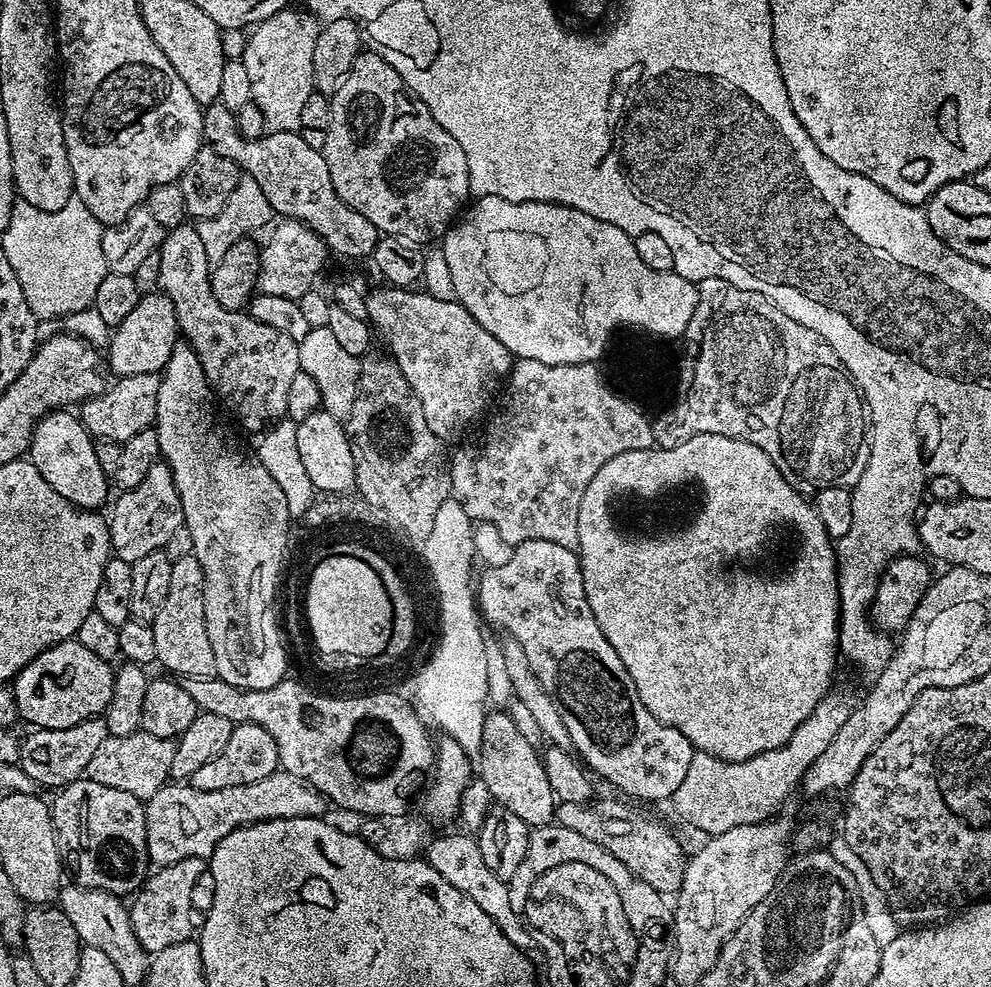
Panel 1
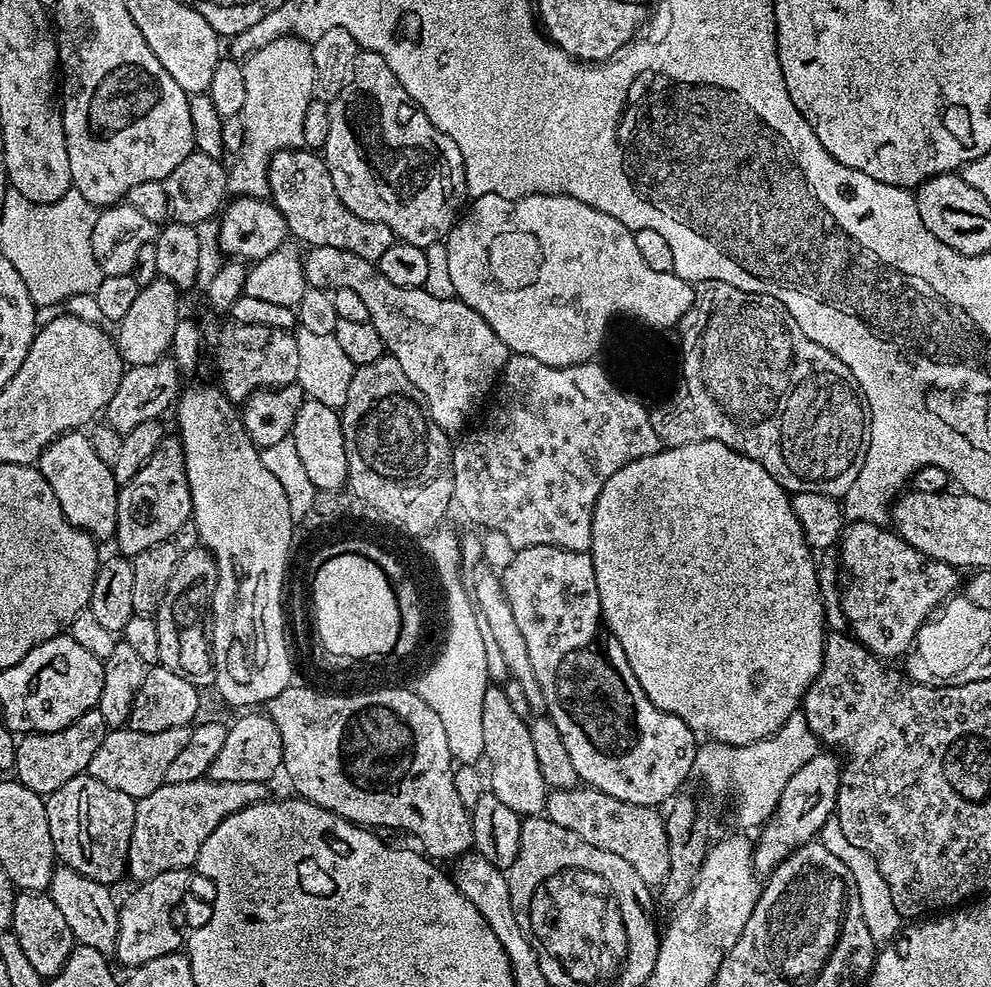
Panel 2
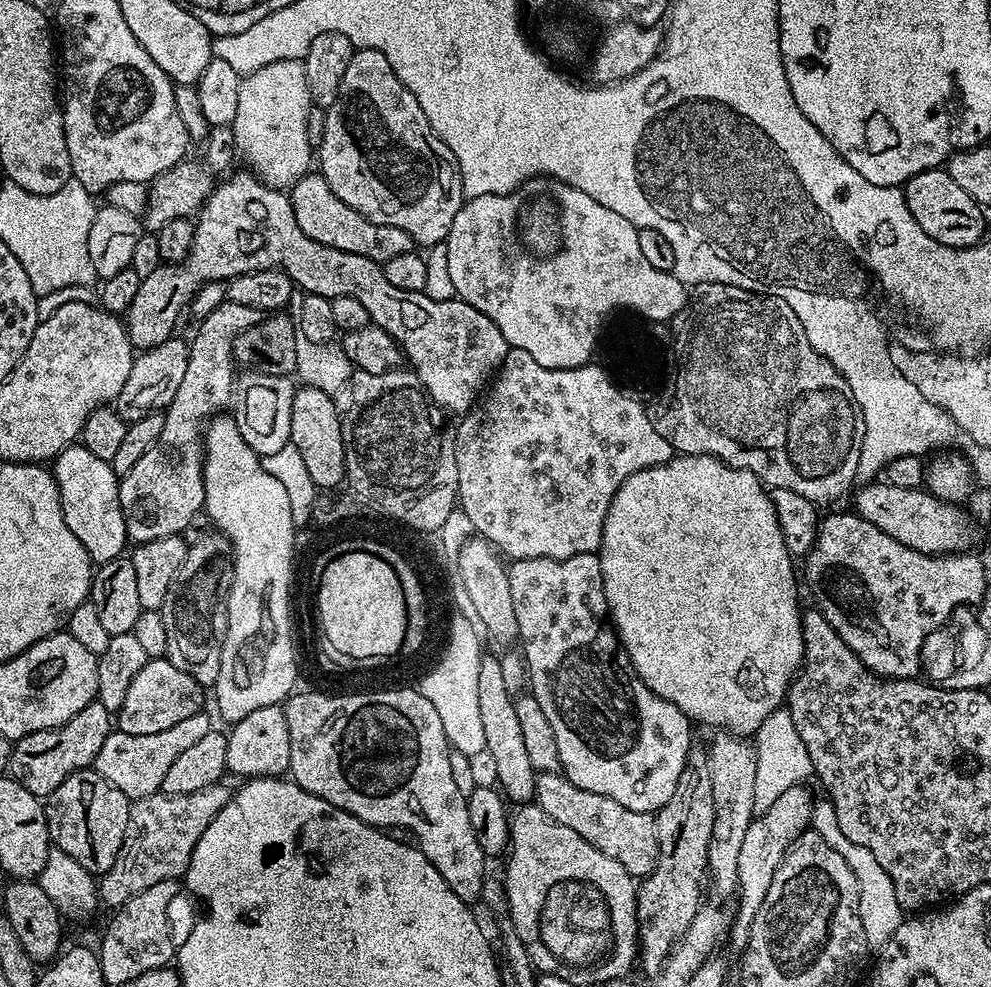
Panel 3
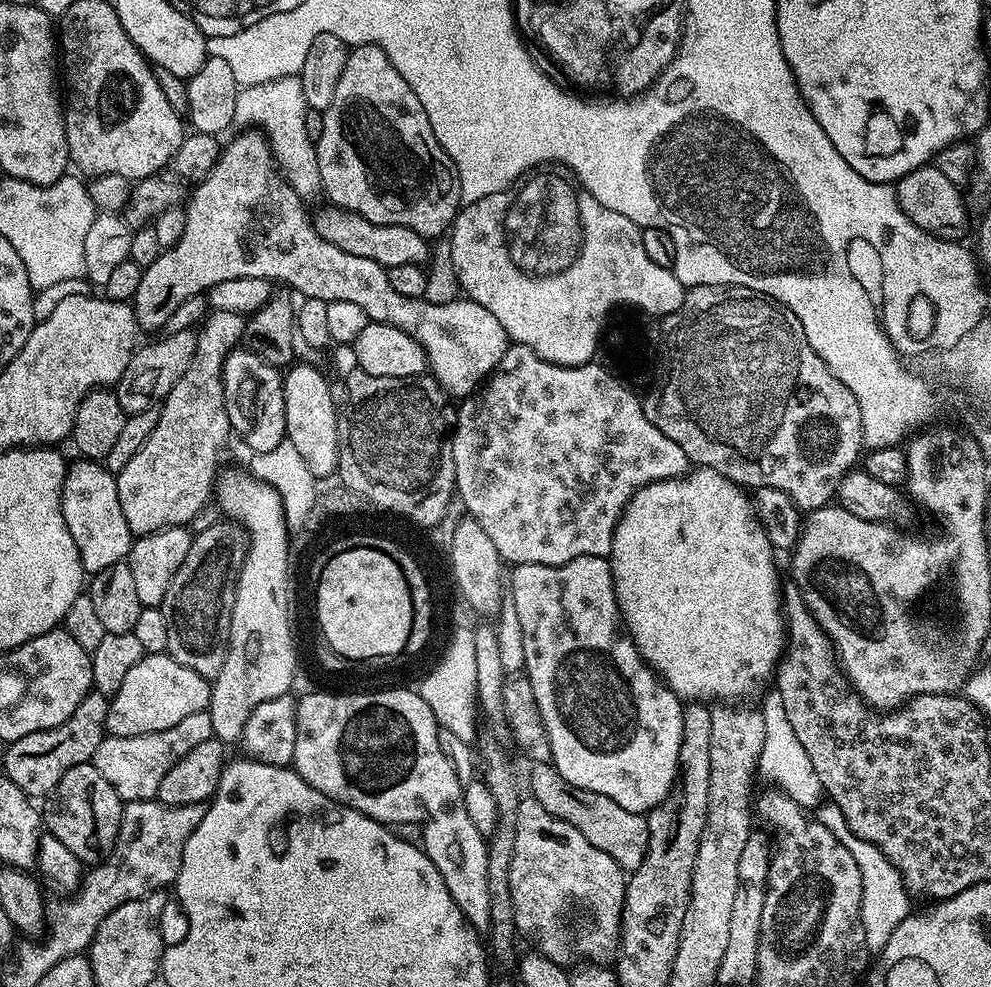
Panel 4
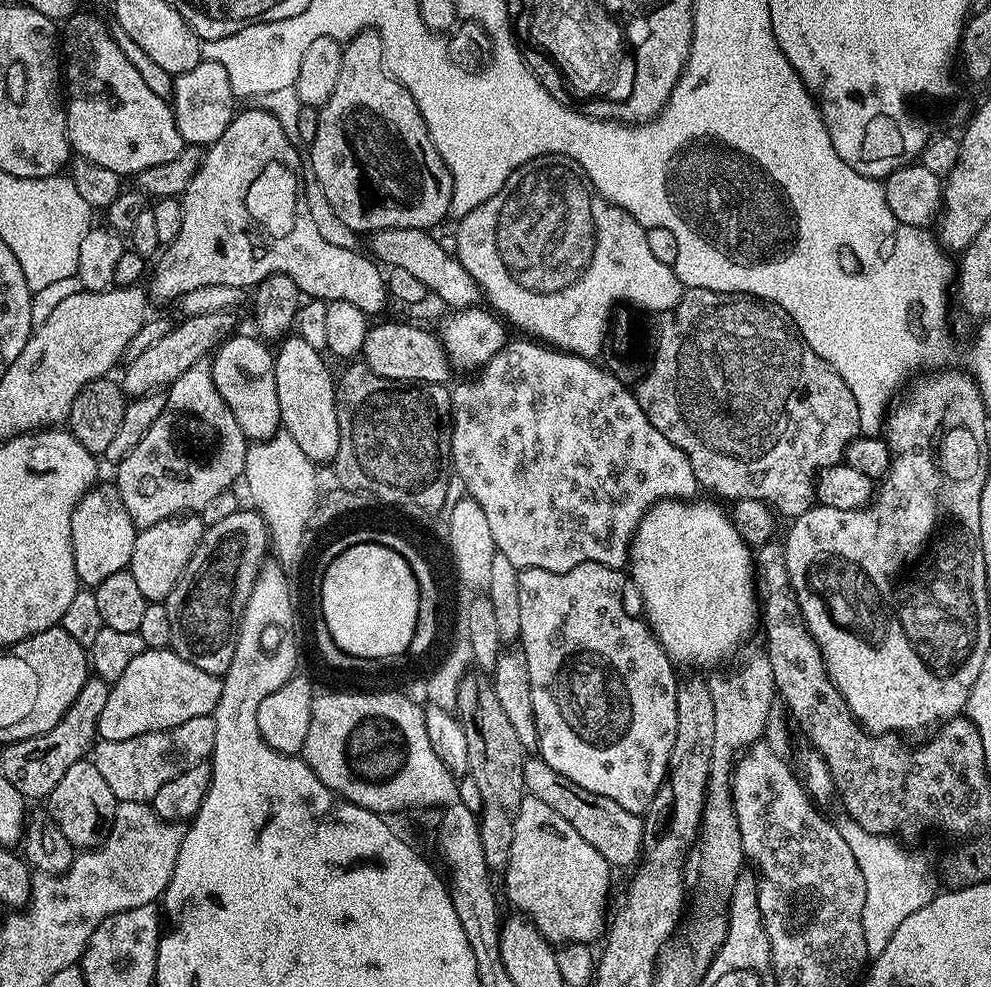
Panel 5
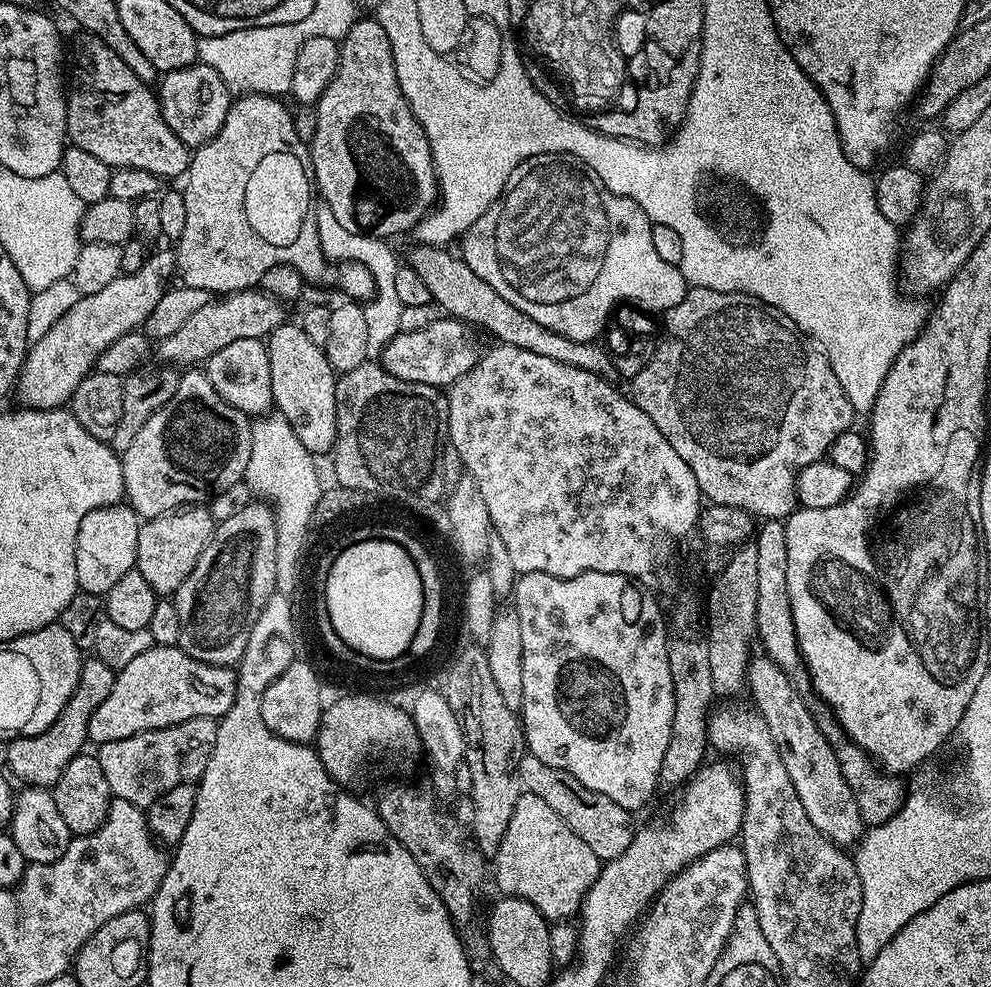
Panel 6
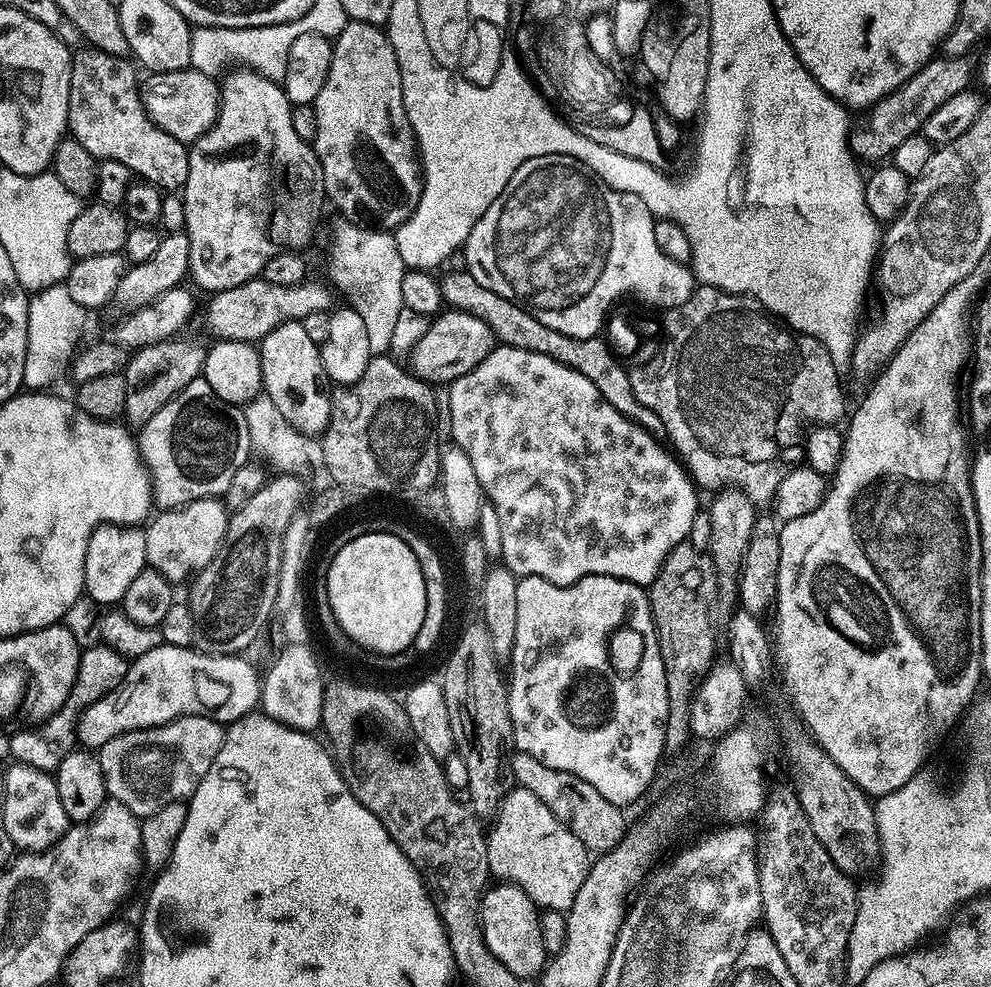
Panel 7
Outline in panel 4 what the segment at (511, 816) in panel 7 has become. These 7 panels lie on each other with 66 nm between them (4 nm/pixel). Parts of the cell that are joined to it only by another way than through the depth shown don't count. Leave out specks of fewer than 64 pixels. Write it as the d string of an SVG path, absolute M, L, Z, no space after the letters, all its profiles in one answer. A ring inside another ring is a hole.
M531 798L520 801L516 832L509 882L517 933L529 932L536 939L535 951L541 952L555 964L576 966L581 962L611 961L620 946L625 869L620 868L610 854L602 854L598 846L590 846L590 842L586 842L586 838L582 838L582 834L578 834L570 822L554 818L554 814L549 814L538 801Z

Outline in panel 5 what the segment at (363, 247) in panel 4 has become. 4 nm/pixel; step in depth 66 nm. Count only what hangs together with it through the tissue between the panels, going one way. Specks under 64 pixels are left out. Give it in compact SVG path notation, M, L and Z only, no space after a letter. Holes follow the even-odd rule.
M387 228L371 233L371 255L381 265L398 270L410 270L428 287L429 293L439 295L449 309L475 308L481 303L480 284L470 278L466 266L451 251L448 252L432 237L431 231L422 228Z

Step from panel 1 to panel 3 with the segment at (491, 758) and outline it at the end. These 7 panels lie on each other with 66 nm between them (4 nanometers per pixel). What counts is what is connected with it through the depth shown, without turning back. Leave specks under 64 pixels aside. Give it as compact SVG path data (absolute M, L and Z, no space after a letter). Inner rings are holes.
M483 655L478 674L478 710L481 711L482 726L487 746L485 751L492 756L498 776L499 789L514 804L527 803L533 799L536 789L536 773L530 765L526 746L523 745L522 729L519 728L515 699L508 695L500 659L497 655Z

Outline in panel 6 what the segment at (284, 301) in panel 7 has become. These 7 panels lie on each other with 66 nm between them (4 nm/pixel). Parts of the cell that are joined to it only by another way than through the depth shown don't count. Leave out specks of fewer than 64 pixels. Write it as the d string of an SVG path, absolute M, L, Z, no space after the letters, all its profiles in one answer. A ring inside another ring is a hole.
M259 287L244 288L240 292L230 292L213 298L202 310L197 310L174 334L170 334L165 340L159 341L160 356L165 365L200 366L224 346L239 339L250 338L263 341L271 336L272 332L280 324L285 323L285 305L275 296L261 290Z

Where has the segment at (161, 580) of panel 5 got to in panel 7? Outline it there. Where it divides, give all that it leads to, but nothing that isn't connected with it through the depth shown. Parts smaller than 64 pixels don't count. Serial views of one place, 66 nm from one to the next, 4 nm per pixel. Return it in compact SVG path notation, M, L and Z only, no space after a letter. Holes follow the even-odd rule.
M210 496L201 500L191 500L178 508L157 511L143 529L147 567L153 568L165 579L173 582L184 579L187 581L195 577L196 573L202 571L210 562L210 558L214 558L214 554L220 549L220 543L224 541L228 529L229 515L229 509L223 499Z

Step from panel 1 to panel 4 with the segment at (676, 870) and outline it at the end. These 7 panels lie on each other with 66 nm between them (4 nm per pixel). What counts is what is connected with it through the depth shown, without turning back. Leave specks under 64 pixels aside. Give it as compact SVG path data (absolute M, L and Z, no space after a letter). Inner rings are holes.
M550 762L532 764L530 770L532 773L528 776L528 784L526 780L526 788L532 791L529 792L531 799L538 801L549 814L554 814L554 818L570 822L570 826L574 826L574 830L578 830L578 834L590 842L590 846L598 846L602 854L610 854L620 868L635 870L642 866L648 849L647 815L618 806L618 802L614 802L614 798L606 798L606 794L594 794L594 790L570 786L570 782L566 782L566 778L562 778L562 774L558 774Z

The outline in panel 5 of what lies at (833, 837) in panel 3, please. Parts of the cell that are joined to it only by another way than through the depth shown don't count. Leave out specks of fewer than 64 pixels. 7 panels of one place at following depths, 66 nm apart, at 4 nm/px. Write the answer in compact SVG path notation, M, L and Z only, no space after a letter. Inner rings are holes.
M848 815L835 821L838 834L846 838L846 846L854 853L858 870L866 881L866 906L862 906L862 930L866 938L866 950L869 957L881 956L898 926L905 918L910 918L914 910L922 910L938 891L936 876L932 873L932 864L920 852L911 852L899 844L899 839L890 836L870 834L862 830L858 822Z

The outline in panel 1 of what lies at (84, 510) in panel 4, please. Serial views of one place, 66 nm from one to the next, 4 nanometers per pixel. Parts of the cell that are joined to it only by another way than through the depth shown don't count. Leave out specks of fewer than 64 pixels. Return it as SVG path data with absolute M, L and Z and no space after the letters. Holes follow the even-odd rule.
M68 410L45 413L32 432L32 444L27 455L38 474L42 474L42 478L46 478L46 482L50 482L50 486L54 486L58 494L62 494L77 508L96 510L108 496L110 476L98 463L96 440L86 431L79 415L72 413L71 416L70 413Z

